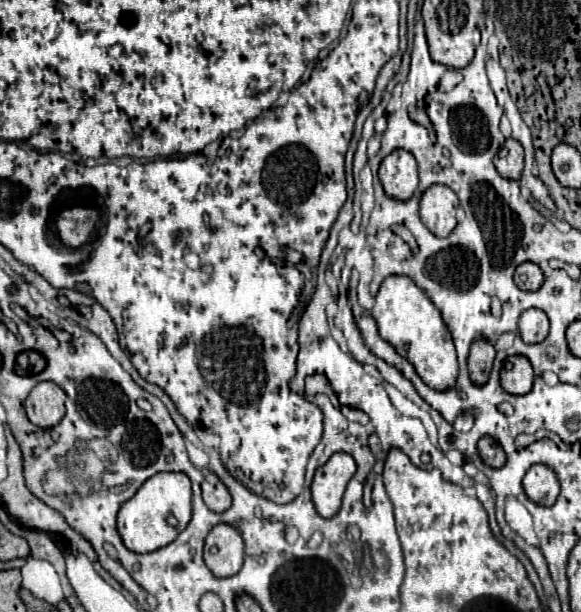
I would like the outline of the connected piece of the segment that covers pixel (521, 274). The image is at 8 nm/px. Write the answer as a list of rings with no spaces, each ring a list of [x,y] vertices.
[[[524,262],[516,268],[514,272],[514,282],[520,290],[526,290],[526,292],[532,292],[532,290],[538,290],[544,282],[544,274],[542,270],[532,264],[532,262]]]

